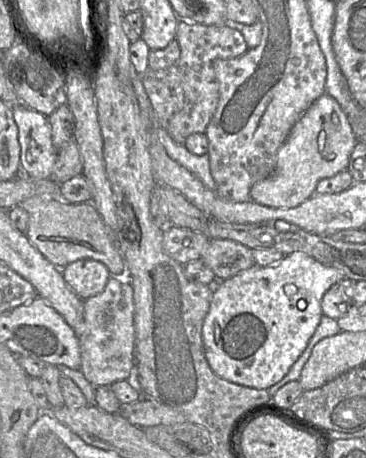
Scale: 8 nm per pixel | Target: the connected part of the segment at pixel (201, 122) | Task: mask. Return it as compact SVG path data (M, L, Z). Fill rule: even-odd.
M180 22L176 33L180 45L179 61L166 69L148 68L142 73L142 83L161 128L174 128L184 137L205 133L219 101L219 85L213 69L216 59L243 56L248 45L235 24L204 25Z

